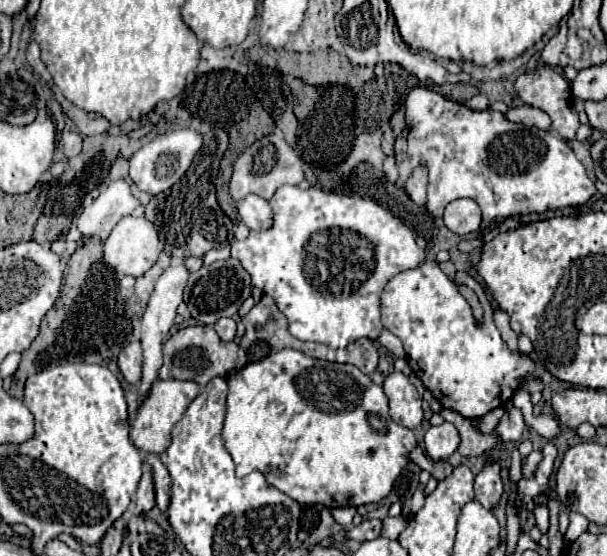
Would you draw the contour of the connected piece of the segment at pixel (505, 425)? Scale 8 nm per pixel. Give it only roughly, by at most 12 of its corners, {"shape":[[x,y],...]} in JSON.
{"shape":[[505,411],[495,433],[503,441],[517,441],[525,431],[523,413]]}

